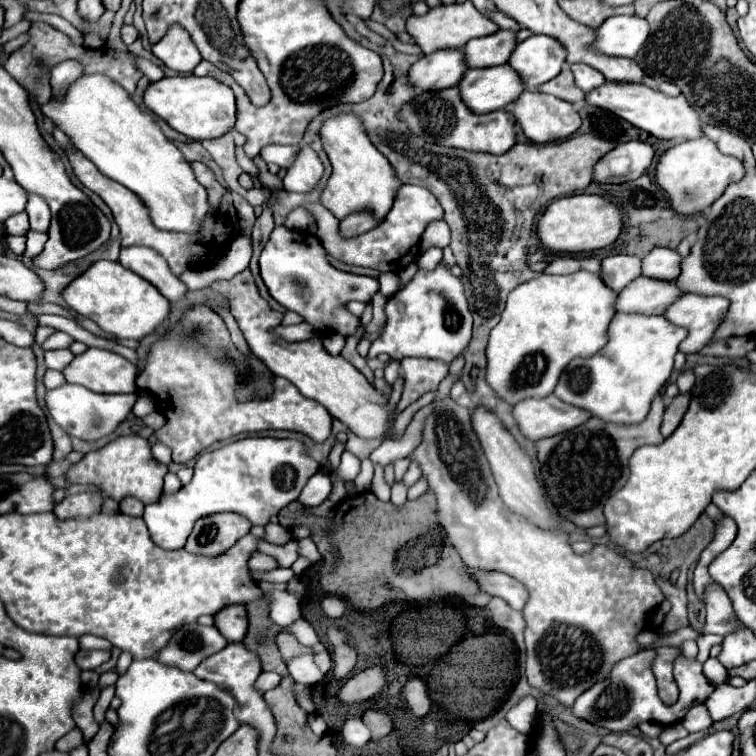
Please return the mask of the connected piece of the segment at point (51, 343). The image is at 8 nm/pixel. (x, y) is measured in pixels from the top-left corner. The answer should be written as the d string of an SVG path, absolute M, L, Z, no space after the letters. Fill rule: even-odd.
M56 331L52 337L48 337L42 345L42 349L68 349L70 345L74 343L74 339L68 335L68 333L62 333L62 331Z

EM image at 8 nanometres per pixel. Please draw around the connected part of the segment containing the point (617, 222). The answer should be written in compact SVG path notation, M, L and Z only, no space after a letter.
M570 195L554 199L538 219L538 239L552 253L590 253L612 245L622 229L618 205L600 195Z

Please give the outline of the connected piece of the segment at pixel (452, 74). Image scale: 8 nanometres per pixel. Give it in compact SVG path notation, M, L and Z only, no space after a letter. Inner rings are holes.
M444 49L418 59L408 71L408 81L418 91L438 91L454 87L464 71L462 51Z

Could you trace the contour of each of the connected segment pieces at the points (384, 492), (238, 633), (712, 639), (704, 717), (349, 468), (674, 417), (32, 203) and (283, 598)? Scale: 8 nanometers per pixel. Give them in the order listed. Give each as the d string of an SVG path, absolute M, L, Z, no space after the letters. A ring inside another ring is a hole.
M376 469L376 475L373 476L372 479L372 493L380 499L380 501L384 501L384 503L388 503L390 501L390 487L384 483L384 469Z
M228 605L214 615L214 627L228 639L228 641L242 641L246 635L248 619L244 605Z
M698 635L698 639L696 639L696 643L698 643L698 661L706 661L708 659L708 653L710 653L710 649L714 647L714 645L718 645L718 643L722 643L722 637L718 637L718 635Z
M694 705L690 709L690 713L686 713L686 717L682 719L682 725L688 733L708 729L712 723L712 717L710 717L710 713L708 713L708 709L704 705Z
M344 451L342 463L338 467L338 477L342 477L344 481L354 481L358 473L360 473L360 459L356 455L352 455L350 451Z
M680 393L668 403L668 407L664 411L664 421L662 421L662 427L660 427L662 437L670 437L672 431L680 425L682 417L688 409L688 403L690 403L690 393Z
M28 193L26 213L30 217L30 229L34 229L34 231L48 231L50 207L48 207L44 197L40 197L36 193Z
M276 591L276 603L270 607L270 621L274 625L294 623L300 619L300 605L298 599L286 591Z

